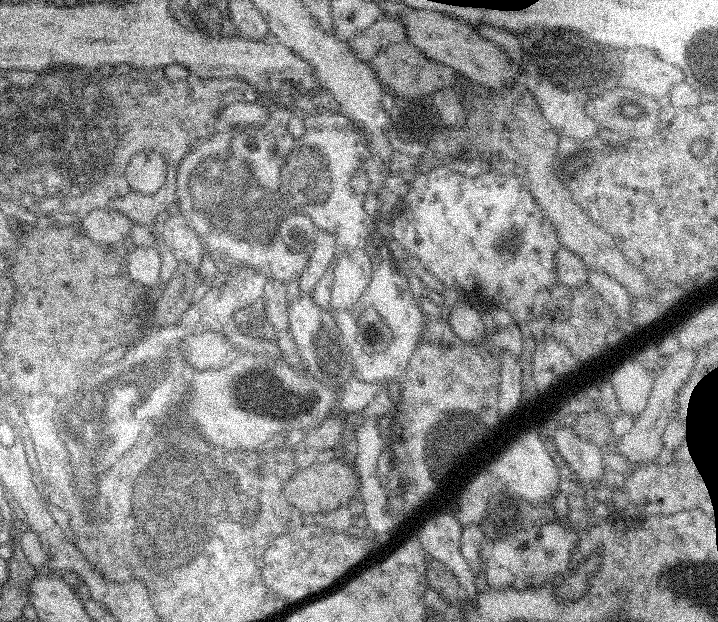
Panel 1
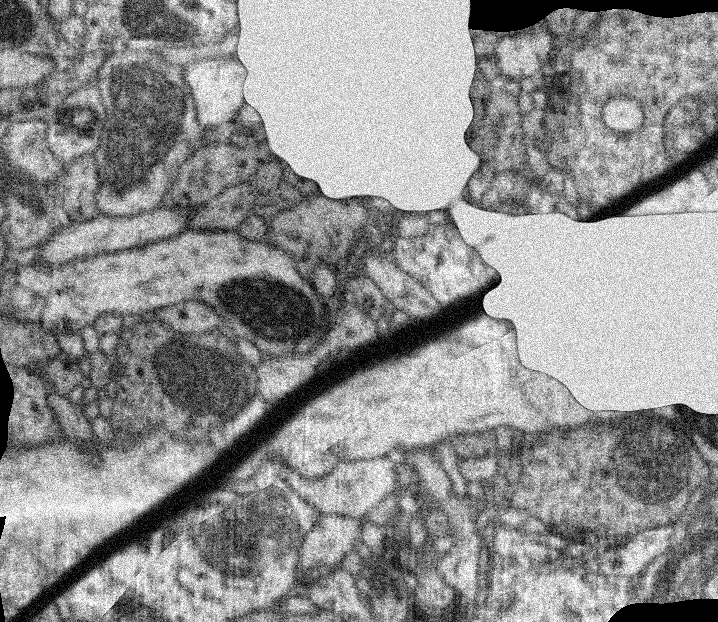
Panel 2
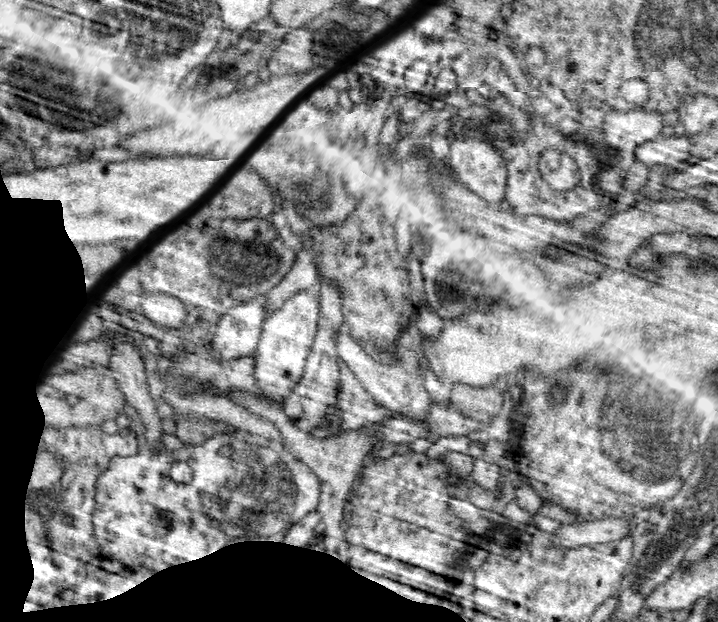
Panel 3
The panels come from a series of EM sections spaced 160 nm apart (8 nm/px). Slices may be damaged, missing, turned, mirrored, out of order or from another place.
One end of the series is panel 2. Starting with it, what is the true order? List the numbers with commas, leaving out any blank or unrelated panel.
2, 3, 1

